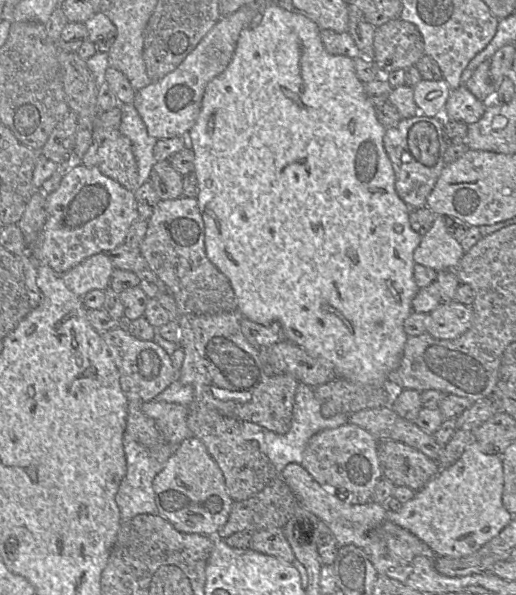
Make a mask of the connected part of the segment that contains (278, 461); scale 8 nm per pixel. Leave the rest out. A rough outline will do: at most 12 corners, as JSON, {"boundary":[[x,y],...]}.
{"boundary":[[299,383],[291,427],[278,434],[242,421],[279,475],[302,463],[313,435],[348,422],[350,414],[321,414],[313,387]]}

